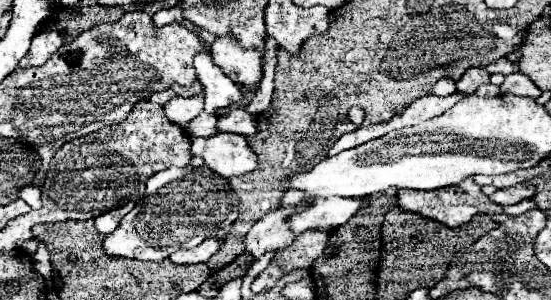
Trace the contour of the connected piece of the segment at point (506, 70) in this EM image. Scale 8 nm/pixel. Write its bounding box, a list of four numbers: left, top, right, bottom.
[487,60,517,76]

